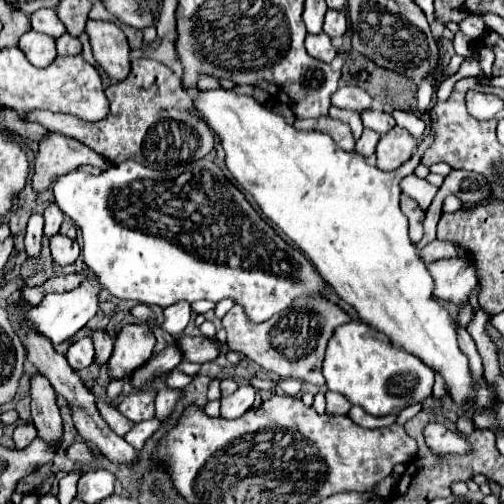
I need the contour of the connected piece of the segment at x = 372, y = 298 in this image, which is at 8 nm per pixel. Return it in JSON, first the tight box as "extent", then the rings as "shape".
{"extent":[191,90,495,410],"shape":[[[197,90],[191,116],[201,118],[209,126],[217,142],[223,146],[227,170],[237,180],[237,184],[245,192],[249,192],[263,214],[275,226],[279,226],[293,240],[293,244],[301,248],[301,252],[305,252],[323,280],[357,310],[361,320],[389,336],[393,344],[419,356],[425,364],[439,372],[445,378],[447,390],[457,404],[471,402],[473,410],[491,408],[495,404],[495,394],[485,380],[479,384],[479,388],[473,388],[467,356],[457,346],[457,324],[449,316],[449,312],[433,298],[433,278],[421,262],[419,250],[409,240],[407,218],[399,208],[399,180],[415,170],[415,166],[421,162],[421,156],[435,140],[431,116],[427,116],[427,132],[415,148],[411,160],[407,160],[393,172],[381,172],[377,166],[365,164],[365,158],[357,156],[357,152],[341,150],[327,132],[293,128],[285,122],[283,116],[267,110],[253,96],[243,96],[233,90]]]}

